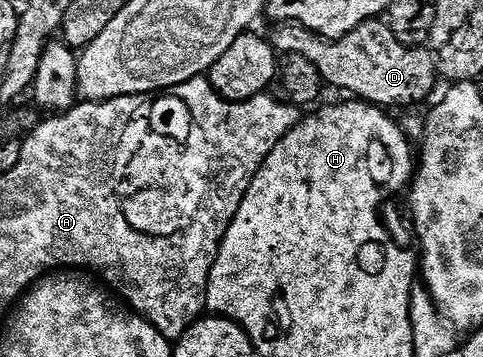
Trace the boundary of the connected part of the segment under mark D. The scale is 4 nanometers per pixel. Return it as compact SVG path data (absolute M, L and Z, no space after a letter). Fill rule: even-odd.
M376 17L374 19L366 19L361 25L357 25L357 29L353 29L349 34L343 35L339 39L324 39L323 36L313 33L309 29L305 29L300 23L281 23L272 26L271 35L269 34L269 42L275 48L279 55L288 55L289 53L297 53L297 57L305 57L313 65L317 65L317 73L323 78L324 84L328 88L336 87L339 91L348 91L348 96L354 97L356 100L365 103L374 103L376 107L384 109L392 109L391 107L399 107L402 103L419 103L431 90L435 87L435 79L437 80L437 64L434 54L426 46L420 45L417 47L410 47L401 41L397 41L397 37L393 33L393 29L382 18Z

